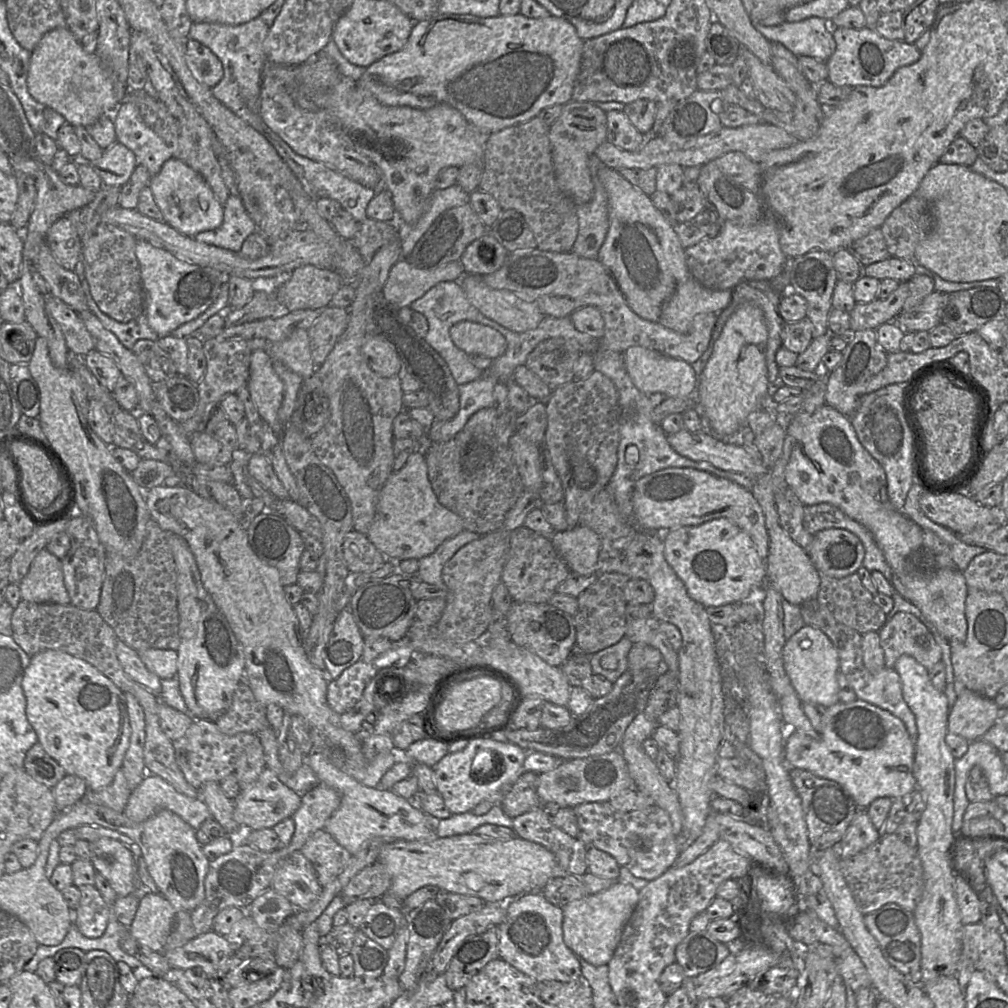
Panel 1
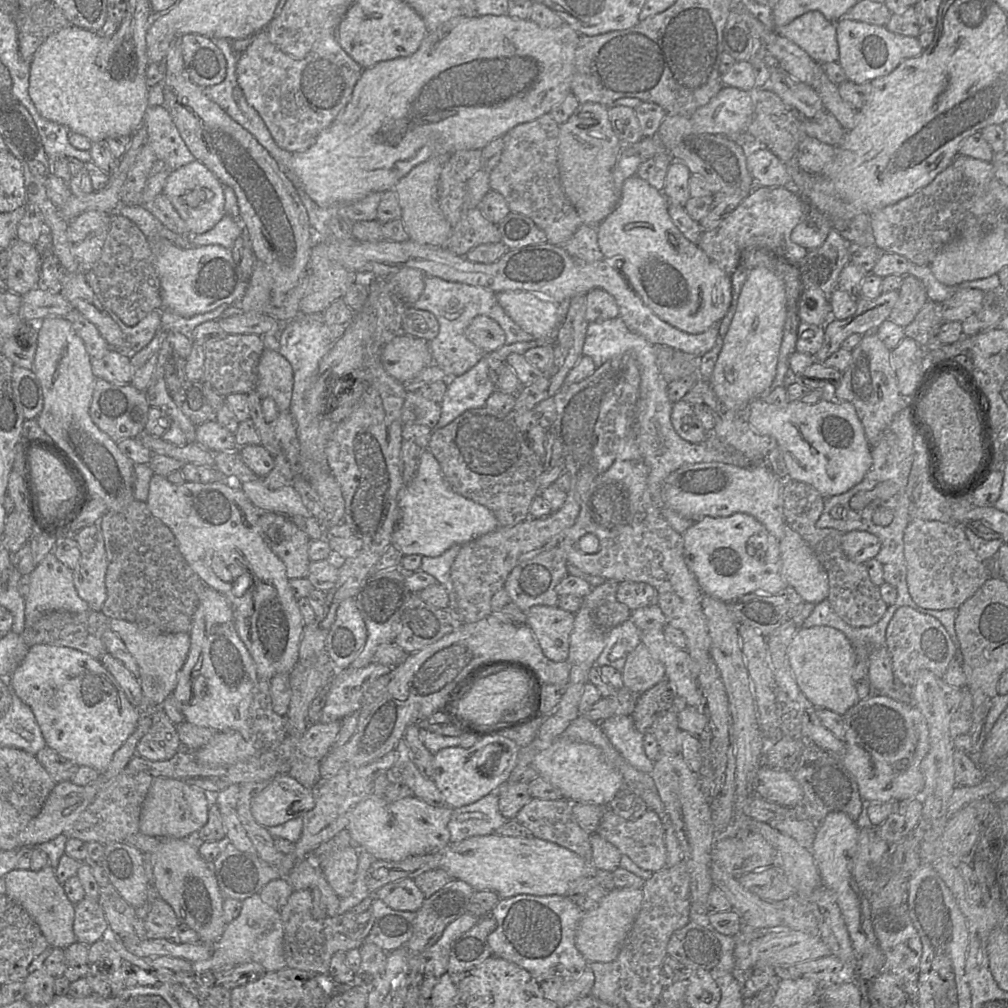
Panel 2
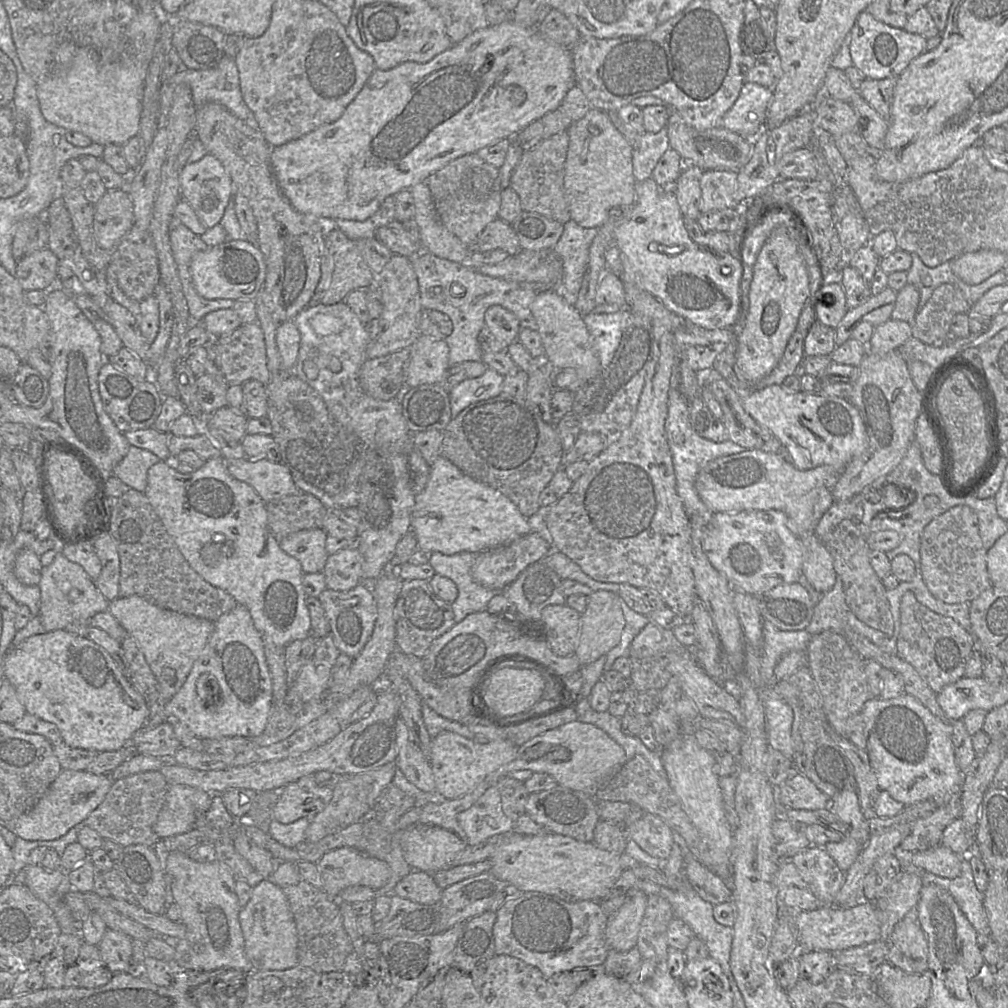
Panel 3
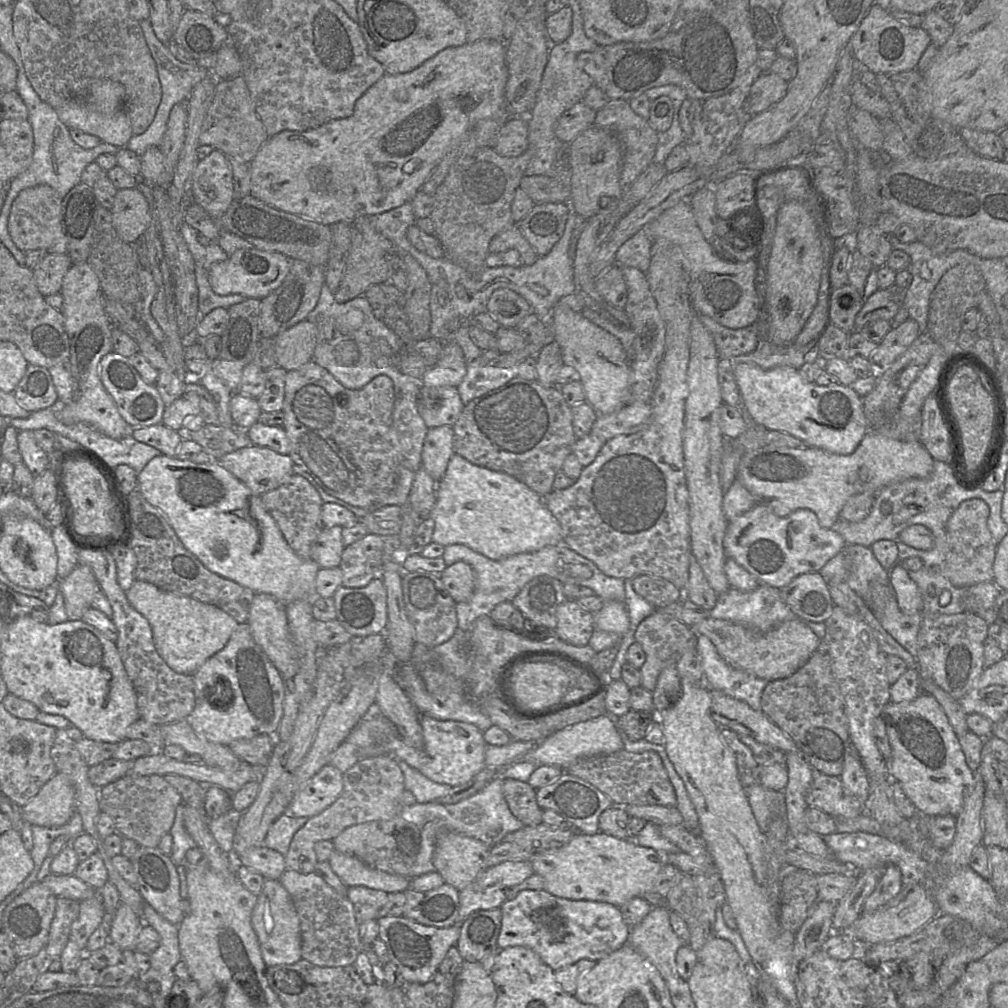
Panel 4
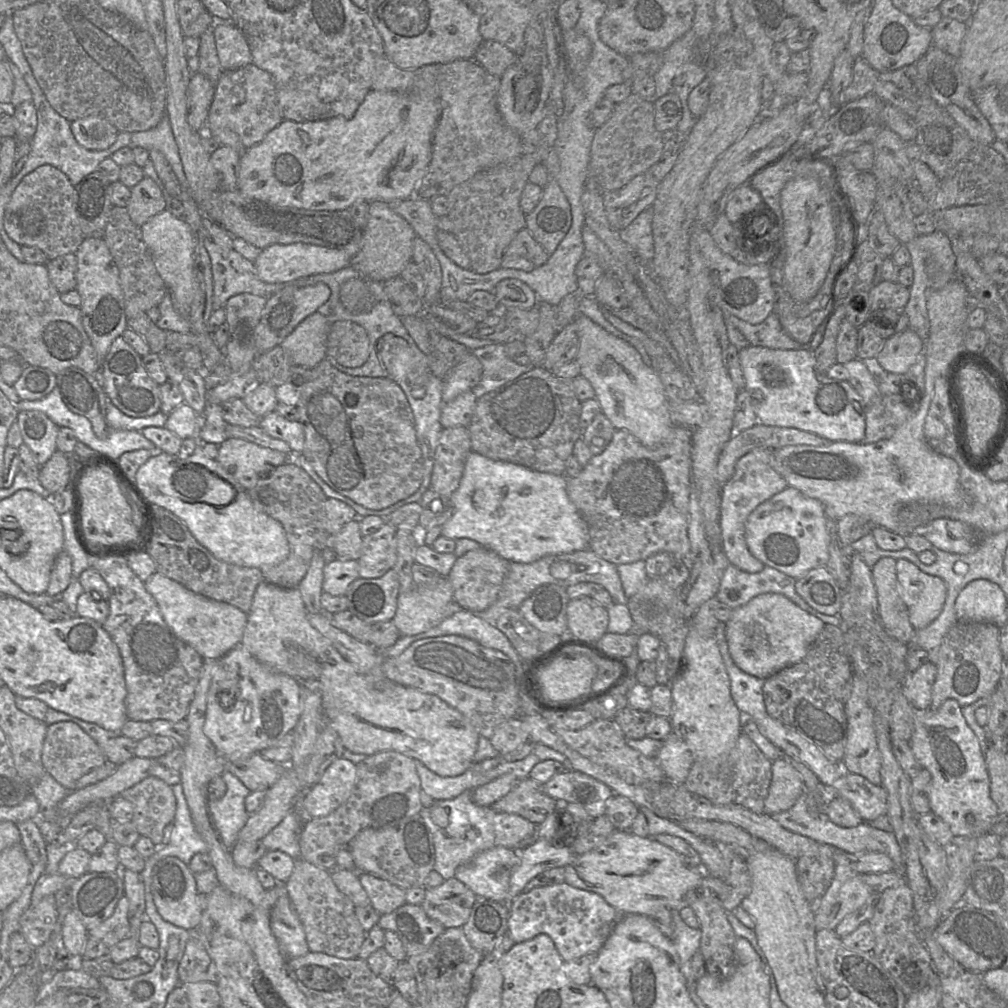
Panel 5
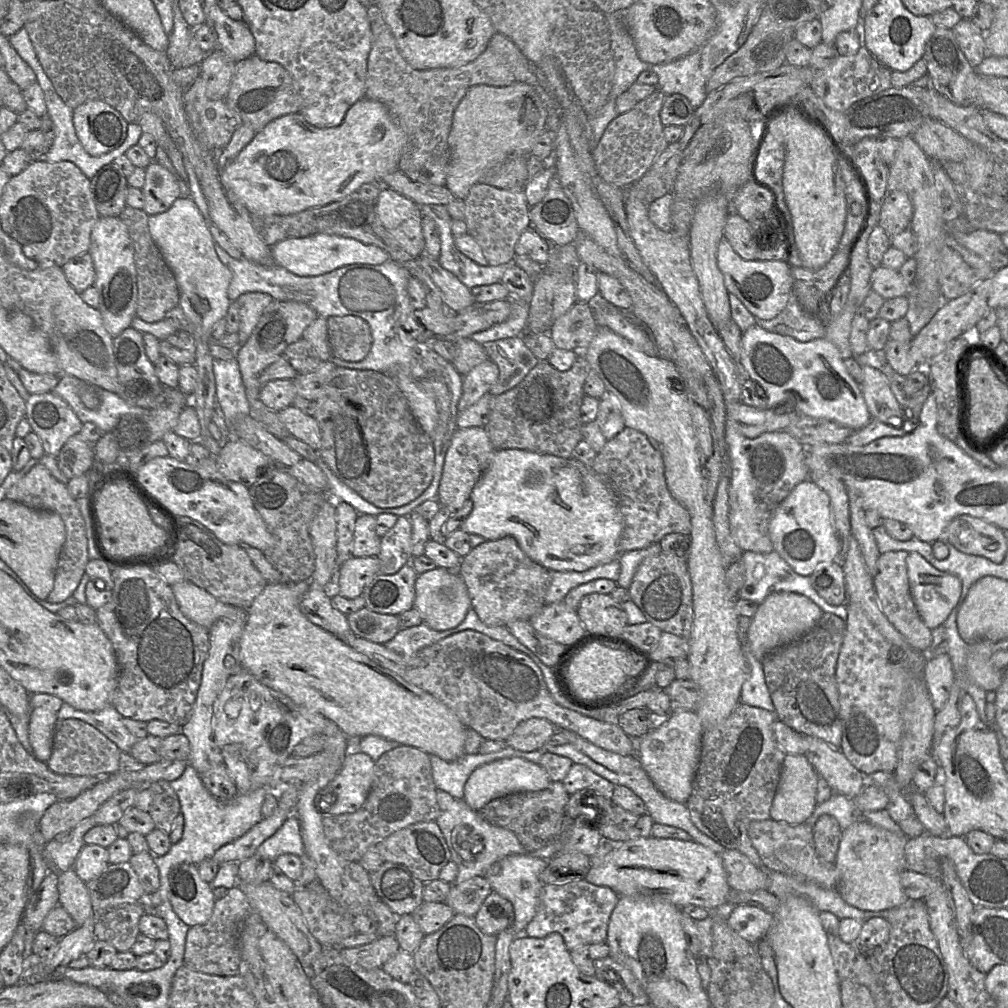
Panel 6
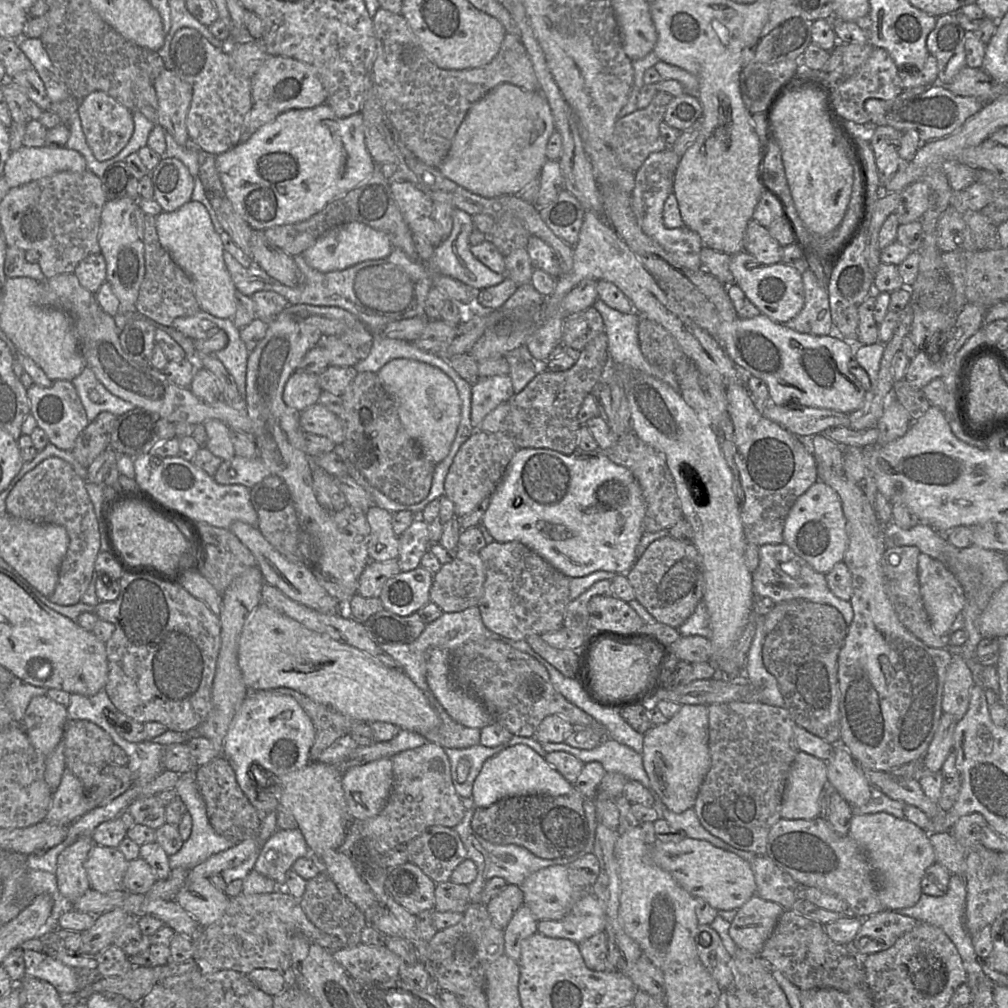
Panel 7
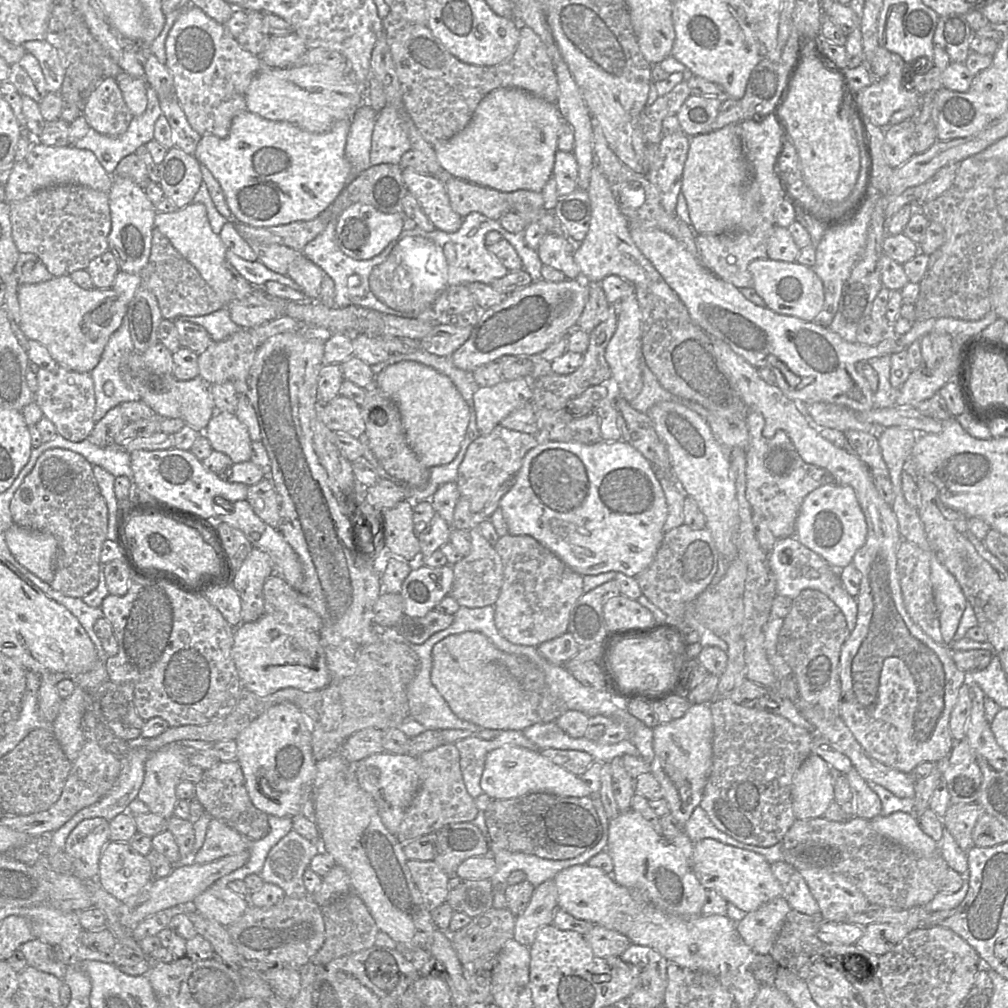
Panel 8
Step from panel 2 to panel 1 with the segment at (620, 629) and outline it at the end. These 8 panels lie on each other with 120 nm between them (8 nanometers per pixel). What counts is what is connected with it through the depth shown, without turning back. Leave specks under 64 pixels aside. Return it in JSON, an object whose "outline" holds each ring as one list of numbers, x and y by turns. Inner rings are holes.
{"outline":[[624,636,616,644,589,656,594,675,601,675,612,684,628,670,628,653,633,642]]}

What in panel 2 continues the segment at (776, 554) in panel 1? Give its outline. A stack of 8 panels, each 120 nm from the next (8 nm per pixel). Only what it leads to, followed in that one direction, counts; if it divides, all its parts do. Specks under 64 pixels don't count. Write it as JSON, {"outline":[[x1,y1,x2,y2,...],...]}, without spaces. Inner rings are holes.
{"outline":[[785,525,784,536,779,540,780,570,788,587,793,588,805,601,818,604,827,598,829,591,828,576,805,540,788,525]]}

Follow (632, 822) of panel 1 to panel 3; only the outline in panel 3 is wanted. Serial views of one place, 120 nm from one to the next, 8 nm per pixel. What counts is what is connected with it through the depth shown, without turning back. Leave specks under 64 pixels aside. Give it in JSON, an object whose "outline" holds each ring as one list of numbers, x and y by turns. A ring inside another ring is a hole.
{"outline":[[647,812,629,827,622,827,628,840,634,841,649,855,667,860,670,856,673,829,657,815]]}

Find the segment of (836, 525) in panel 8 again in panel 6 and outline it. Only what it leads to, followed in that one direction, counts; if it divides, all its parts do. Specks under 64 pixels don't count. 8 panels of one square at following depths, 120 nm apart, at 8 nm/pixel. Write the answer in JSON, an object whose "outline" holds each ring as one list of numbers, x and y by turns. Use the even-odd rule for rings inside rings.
{"outline":[[813,480,797,484,774,511,769,536,776,551,800,575,811,575,818,566,841,558,841,542,836,534,830,497]]}

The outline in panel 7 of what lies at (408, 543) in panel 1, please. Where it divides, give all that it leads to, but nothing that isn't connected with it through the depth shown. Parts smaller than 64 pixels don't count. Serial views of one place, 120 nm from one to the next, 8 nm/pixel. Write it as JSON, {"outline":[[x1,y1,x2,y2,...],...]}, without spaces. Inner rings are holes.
{"outline":[[521,448,516,451,507,466,505,474,490,497,488,509,484,513,479,526,487,529,489,534,497,542,518,541,537,553,549,564,569,578,583,577,596,571,613,572,616,574,626,574,637,561,636,548,643,534,643,521,646,514,646,502,642,489,627,468,612,462,607,455,598,450,593,456,584,456,576,452,565,455,560,452,546,448]]}

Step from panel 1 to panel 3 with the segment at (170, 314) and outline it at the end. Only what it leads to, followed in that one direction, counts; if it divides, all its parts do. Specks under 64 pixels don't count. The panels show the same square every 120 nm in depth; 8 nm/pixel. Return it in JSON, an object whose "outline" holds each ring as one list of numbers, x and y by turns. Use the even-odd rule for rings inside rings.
{"outline":[[230,241,198,252,190,263,190,273,196,292,205,299,253,300,265,281,266,264,256,244]]}

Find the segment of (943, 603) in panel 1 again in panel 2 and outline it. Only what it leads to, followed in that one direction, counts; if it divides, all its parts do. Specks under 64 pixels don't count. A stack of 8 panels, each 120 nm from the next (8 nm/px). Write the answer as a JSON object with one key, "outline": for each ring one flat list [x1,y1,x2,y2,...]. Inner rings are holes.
{"outline":[[756,398,747,409,747,419,760,434,771,435,777,440,788,477,813,486,825,498,840,495,854,487,873,464,871,445,850,402,821,400,806,404,796,400,784,407,776,407]]}

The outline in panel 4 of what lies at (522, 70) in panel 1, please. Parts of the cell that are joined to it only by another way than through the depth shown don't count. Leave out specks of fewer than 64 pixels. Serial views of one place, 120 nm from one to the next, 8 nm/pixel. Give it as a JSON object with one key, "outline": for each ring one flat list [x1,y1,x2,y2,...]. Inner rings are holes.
{"outline":[[483,39,447,48,412,71,401,74,385,74,357,100,354,112,350,117,335,119,307,131,286,130,269,137,250,162,250,194,278,210,330,226,342,221,352,222,362,215,374,216,411,202,447,151,478,122,485,119,506,122,511,117,507,111,504,97,508,79,508,68,505,60,506,47,507,43,504,40]]}

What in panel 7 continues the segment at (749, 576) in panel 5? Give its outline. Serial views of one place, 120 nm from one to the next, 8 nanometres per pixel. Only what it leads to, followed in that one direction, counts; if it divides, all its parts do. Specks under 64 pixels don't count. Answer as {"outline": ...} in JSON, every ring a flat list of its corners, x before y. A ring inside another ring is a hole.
{"outline":[[767,544,759,548,760,562,752,574,752,588,754,597,768,597,779,603,791,600,808,600,821,604,828,604,836,608,844,617,848,627,853,621,854,611,850,601,835,596,829,589,825,574,817,572,803,558,798,556,787,544],[792,561,798,566,799,574,792,576,781,567,784,563]]}

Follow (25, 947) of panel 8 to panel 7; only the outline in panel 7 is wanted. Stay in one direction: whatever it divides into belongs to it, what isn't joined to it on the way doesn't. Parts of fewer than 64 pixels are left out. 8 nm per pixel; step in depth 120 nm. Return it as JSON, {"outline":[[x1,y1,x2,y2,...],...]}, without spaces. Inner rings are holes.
{"outline":[[24,950,26,976,51,984,59,994,76,995,82,988,82,979,72,967,51,956,32,950]]}

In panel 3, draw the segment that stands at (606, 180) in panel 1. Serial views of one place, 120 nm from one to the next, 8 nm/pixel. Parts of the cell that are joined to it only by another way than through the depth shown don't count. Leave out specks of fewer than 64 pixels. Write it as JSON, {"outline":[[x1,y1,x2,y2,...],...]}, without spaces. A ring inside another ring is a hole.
{"outline":[[653,179,637,181,635,203,614,231,614,243,620,250,621,274,625,284,626,304,596,304,594,313,615,313,629,308,635,290,651,293,668,310,681,318,710,330,730,329,740,310,740,282,743,266,736,253,715,252,694,242,685,227,685,218,670,187,662,187]]}

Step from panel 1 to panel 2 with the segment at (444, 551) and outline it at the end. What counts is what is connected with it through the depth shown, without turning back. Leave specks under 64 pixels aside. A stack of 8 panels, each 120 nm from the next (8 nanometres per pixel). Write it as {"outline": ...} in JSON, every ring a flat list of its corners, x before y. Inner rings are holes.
{"outline":[[454,544,437,557,423,556,420,565,420,570,432,575,446,589,450,600,448,610,452,613,456,610,457,598,450,577,450,568,461,546]]}

